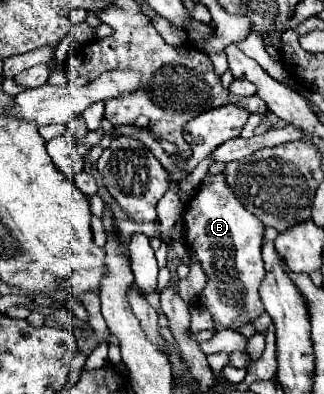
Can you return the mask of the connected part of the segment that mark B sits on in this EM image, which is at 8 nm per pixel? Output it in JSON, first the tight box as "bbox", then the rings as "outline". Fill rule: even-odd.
{"bbox":[185,175,265,329],"outline":[[[205,175],[197,193],[185,209],[187,245],[199,257],[209,281],[199,295],[199,303],[225,327],[235,329],[257,319],[265,309],[259,299],[259,285],[265,277],[261,245],[265,227],[233,195],[225,175]]]}

